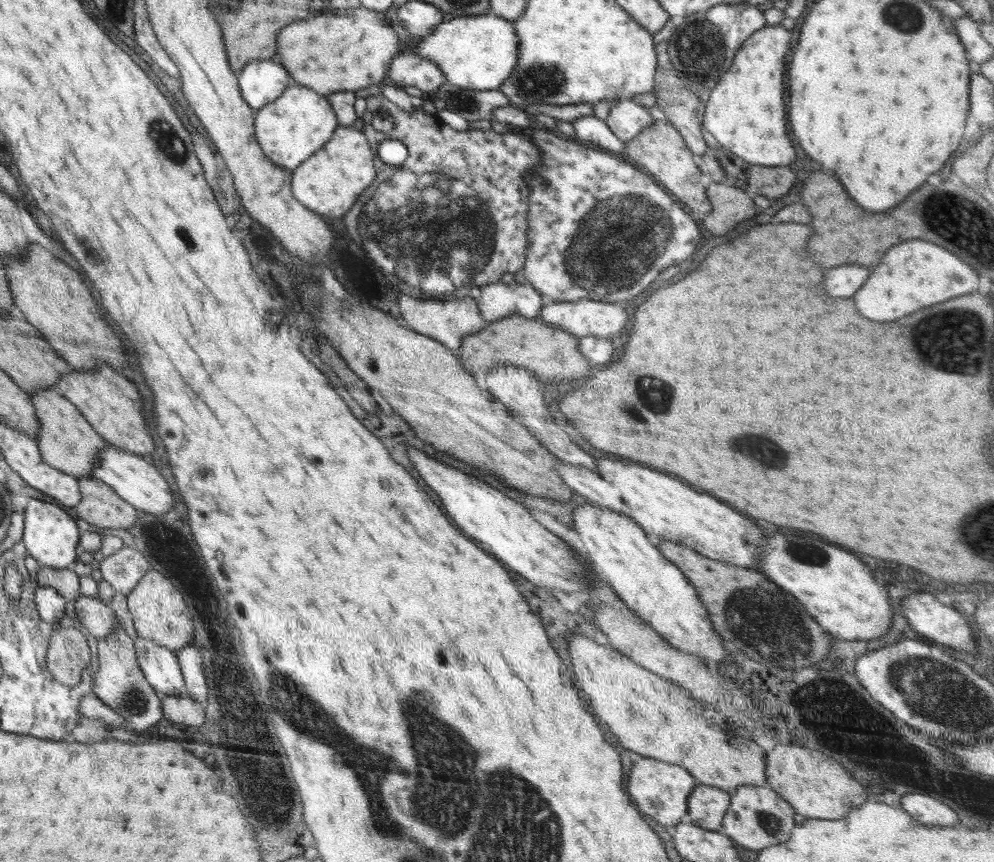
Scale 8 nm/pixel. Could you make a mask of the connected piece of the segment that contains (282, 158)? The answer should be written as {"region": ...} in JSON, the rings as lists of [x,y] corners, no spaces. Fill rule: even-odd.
{"region":[[[294,83],[277,100],[255,111],[254,137],[274,164],[293,171],[320,150],[338,126],[337,116],[327,98]]]}

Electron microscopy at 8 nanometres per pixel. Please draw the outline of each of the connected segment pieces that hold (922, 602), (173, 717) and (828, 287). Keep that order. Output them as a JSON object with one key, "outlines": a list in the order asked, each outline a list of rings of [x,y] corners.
{"outlines":[[[[910,594],[902,602],[902,612],[912,630],[958,652],[975,654],[976,642],[970,636],[966,618],[954,608],[940,604],[934,596]]],[[[186,695],[167,696],[161,699],[164,720],[190,726],[204,724],[204,706]]],[[[854,264],[828,270],[824,276],[824,292],[836,298],[850,298],[852,294],[856,294],[856,290],[868,276],[870,276],[868,268]]]]}

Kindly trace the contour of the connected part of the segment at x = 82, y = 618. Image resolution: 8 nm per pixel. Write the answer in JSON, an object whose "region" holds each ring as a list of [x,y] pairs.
{"region":[[[80,594],[76,600],[74,606],[76,607],[77,625],[85,626],[97,639],[113,633],[114,627],[120,627],[114,611],[97,597]]]}

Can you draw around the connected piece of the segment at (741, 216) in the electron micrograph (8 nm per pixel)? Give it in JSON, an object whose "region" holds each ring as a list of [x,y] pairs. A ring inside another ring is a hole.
{"region":[[[712,183],[705,191],[712,208],[701,220],[700,227],[716,236],[724,236],[738,222],[759,213],[752,196],[731,183]]]}

